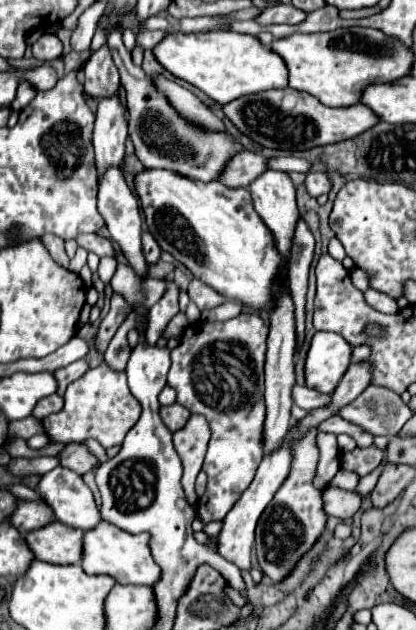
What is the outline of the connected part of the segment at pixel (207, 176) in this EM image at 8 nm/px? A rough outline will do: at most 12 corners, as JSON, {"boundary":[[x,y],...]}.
{"boundary":[[109,33],[135,155],[149,169],[219,179],[243,145],[191,127]]}

